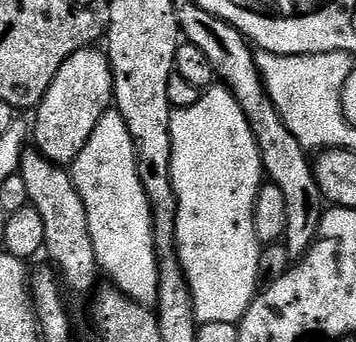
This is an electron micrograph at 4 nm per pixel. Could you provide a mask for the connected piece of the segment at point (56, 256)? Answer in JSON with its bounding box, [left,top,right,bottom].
[18,147,102,294]

